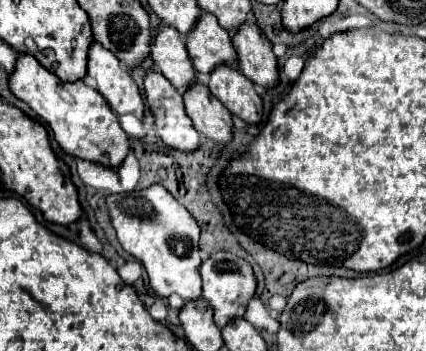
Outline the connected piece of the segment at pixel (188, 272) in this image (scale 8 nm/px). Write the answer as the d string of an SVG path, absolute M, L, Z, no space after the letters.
M151 185L125 195L109 195L107 207L121 247L143 263L151 287L159 297L173 293L185 301L201 297L199 225L163 185Z

